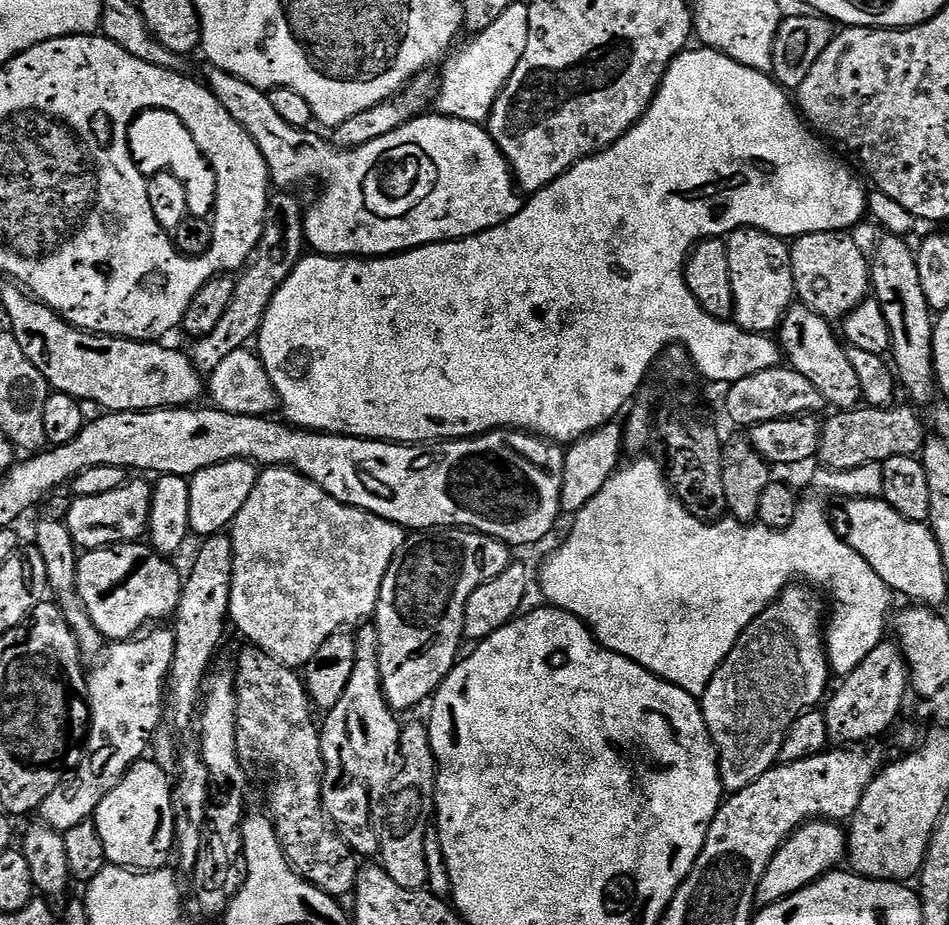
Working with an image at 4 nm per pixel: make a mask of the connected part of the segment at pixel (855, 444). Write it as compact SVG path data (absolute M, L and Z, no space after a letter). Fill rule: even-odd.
M857 406L851 410L840 410L820 429L820 451L818 460L825 469L845 472L867 464L883 465L895 456L916 456L924 447L926 433L924 420L912 406L889 406L869 408Z

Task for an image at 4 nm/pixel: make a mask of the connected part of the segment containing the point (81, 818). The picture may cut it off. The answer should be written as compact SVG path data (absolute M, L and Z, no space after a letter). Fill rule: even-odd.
M168 626L153 627L156 628L153 632L145 631L131 640L115 641L103 653L101 664L87 673L86 703L90 723L80 759L74 768L76 777L65 779L40 803L38 816L44 819L41 820L43 827L63 834L74 826L89 823L95 817L102 798L114 790L125 772L147 753L144 752L147 748L149 751L152 731L160 720L162 722L165 684L168 673L172 671L176 645L175 631L164 627Z

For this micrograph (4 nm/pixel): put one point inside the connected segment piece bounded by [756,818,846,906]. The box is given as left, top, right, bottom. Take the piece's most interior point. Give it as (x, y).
(815, 847)

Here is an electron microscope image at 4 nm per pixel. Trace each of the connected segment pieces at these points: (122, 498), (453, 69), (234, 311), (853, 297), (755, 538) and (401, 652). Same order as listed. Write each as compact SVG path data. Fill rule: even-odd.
M132 478L116 490L106 490L106 494L76 496L73 499L73 504L68 508L66 523L77 549L91 550L113 544L131 544L149 531L148 516L151 513L153 485L144 480L147 479Z
M517 3L510 6L510 10L506 10L498 22L494 22L494 26L475 37L476 60L452 60L445 66L444 93L440 96L439 111L446 116L487 121L498 94L506 86L510 74L514 74L514 66L518 66L526 50L527 37L528 14Z
M276 190L269 195L268 205L266 206L266 218L262 226L262 238L258 242L258 246L254 246L248 263L244 265L239 273L236 280L234 298L230 298L230 306L226 306L226 314L222 314L218 326L214 326L214 330L210 330L208 336L199 337L193 343L196 345L193 346L192 352L190 351L190 359L200 373L211 374L218 366L218 362L222 362L222 358L227 358L228 355L234 354L238 349L251 345L251 340L253 343L257 339L260 327L264 321L264 315L274 298L274 294L280 289L282 282L286 282L286 278L290 278L294 266L298 266L298 262L305 255L304 213L306 208L305 205L300 205L299 198L291 196L292 194L288 190Z
M815 232L805 236L795 237L791 241L792 273L796 283L796 296L799 303L812 308L819 316L829 322L843 321L863 302L870 292L870 260L862 249L856 245L856 240L848 232Z
M644 458L633 459L636 460L633 464L625 463L616 475L611 476L602 486L602 490L598 490L598 494L594 494L594 498L590 498L586 507L575 513L573 520L576 521L572 524L572 533L569 534L568 541L540 568L540 592L548 599L545 601L551 607L561 608L563 612L569 612L571 616L576 616L583 624L587 624L592 635L605 648L609 648L620 656L630 658L636 664L641 664L647 672L652 672L655 676L660 676L663 680L670 681L671 684L677 684L691 696L703 697L706 686L710 686L710 678L714 678L714 674L720 663L726 658L726 654L730 654L730 650L734 650L734 642L738 642L738 638L746 630L746 626L750 626L750 622L754 622L754 618L758 618L758 614L762 610L770 607L785 588L799 580L816 585L826 593L826 596L826 591L828 591L827 599L833 600L833 604L830 604L830 619L826 624L826 647L831 671L835 675L837 672L837 677L849 676L862 662L862 658L866 658L866 654L870 654L870 650L874 650L874 646L878 646L885 639L884 627L887 624L889 627L890 624L888 611L892 608L894 593L886 586L886 582L882 582L882 578L878 578L878 574L874 574L874 566L870 566L870 562L866 562L866 558L862 558L862 554L858 554L858 550L851 548L836 533L836 529L832 527L829 513L826 508L824 512L823 506L818 501L805 499L800 505L794 522L790 522L790 526L786 526L782 530L767 528L766 525L759 522L748 523L731 518L721 518L711 522L699 520L694 518L694 514L687 512L684 505L673 496L661 465L659 468L652 460L640 459Z
M429 528L427 532L412 532L396 551L386 570L386 578L382 578L374 623L378 630L382 690L386 702L397 713L403 714L407 708L422 703L424 699L425 703L458 663L460 640L465 639L466 602L470 602L470 594L478 590L485 580L496 578L508 564L513 563L514 556L508 552L511 552L509 545L470 528Z

